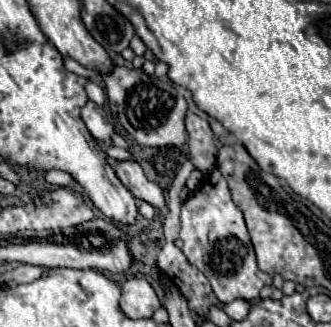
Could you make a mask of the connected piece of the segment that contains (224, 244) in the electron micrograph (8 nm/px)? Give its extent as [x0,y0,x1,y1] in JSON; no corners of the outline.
[179,169,271,303]

